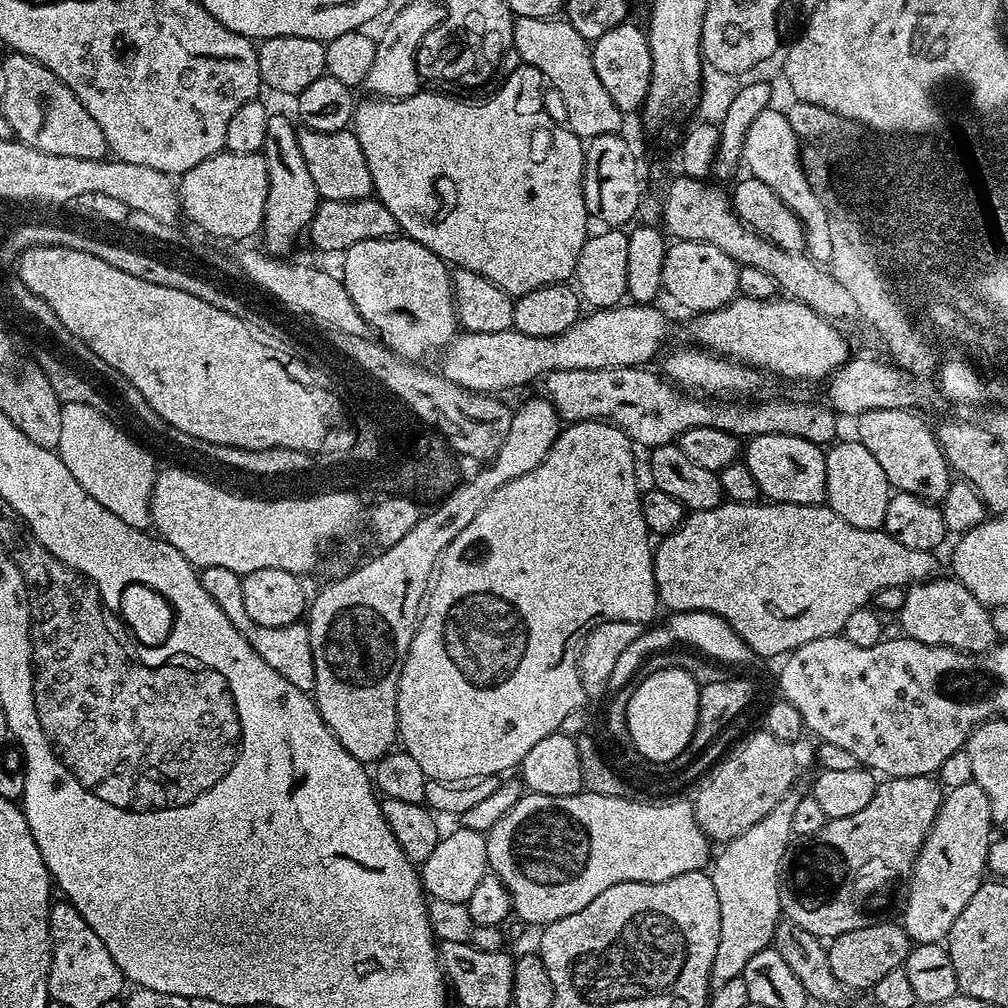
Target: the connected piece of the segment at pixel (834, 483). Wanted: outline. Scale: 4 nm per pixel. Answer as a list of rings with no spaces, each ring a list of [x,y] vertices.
[[[855,438],[842,440],[833,443],[826,452],[827,507],[833,508],[841,518],[850,522],[850,526],[858,526],[862,530],[883,529],[886,506],[893,489],[882,466],[878,466],[874,454],[870,454],[866,446],[862,446]]]

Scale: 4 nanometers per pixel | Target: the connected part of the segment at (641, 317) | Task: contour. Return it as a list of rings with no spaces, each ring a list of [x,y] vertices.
[[[621,302],[614,308],[597,308],[581,315],[579,320],[557,336],[550,338],[536,338],[530,334],[522,334],[512,328],[507,328],[494,334],[481,332],[461,331],[452,337],[452,341],[439,357],[439,371],[450,382],[460,388],[467,388],[469,392],[486,392],[489,394],[503,393],[503,388],[516,388],[519,384],[526,384],[530,380],[537,380],[556,369],[586,369],[586,368],[635,368],[647,365],[647,360],[652,360],[661,355],[665,347],[664,339],[668,336],[668,320],[652,308],[648,302]]]

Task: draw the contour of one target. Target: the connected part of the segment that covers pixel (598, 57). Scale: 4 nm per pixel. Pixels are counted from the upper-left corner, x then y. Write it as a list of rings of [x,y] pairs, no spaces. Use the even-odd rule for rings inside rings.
[[[625,22],[614,26],[614,30],[606,30],[602,38],[598,38],[592,44],[592,61],[594,70],[598,73],[598,78],[602,81],[602,86],[606,86],[606,94],[614,98],[614,106],[618,106],[620,111],[631,114],[632,111],[643,109],[644,100],[648,97],[650,82],[652,81],[652,55],[648,45],[648,34],[643,27],[640,28],[633,22]]]

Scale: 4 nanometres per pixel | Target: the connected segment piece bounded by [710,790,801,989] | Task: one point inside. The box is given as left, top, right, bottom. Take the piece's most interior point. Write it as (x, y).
(746, 873)

